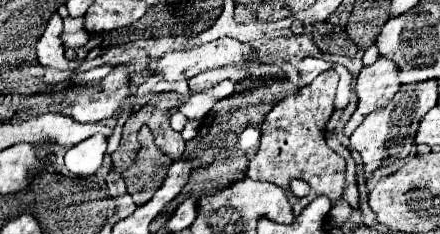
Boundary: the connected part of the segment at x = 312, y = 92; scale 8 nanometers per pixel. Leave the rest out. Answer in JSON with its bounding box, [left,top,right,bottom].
[247,69,345,215]

